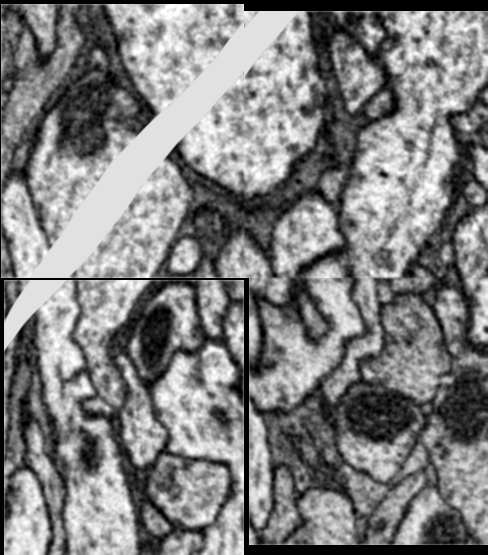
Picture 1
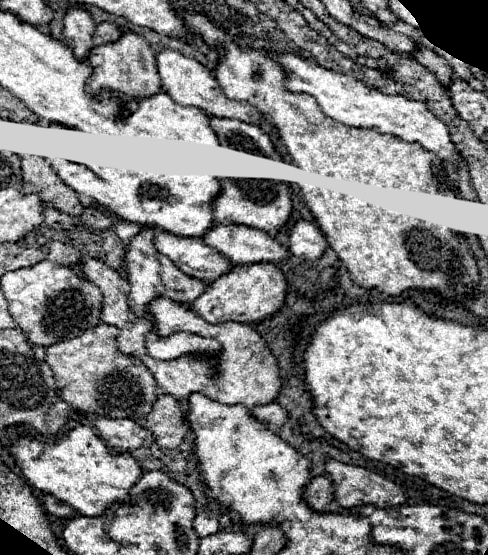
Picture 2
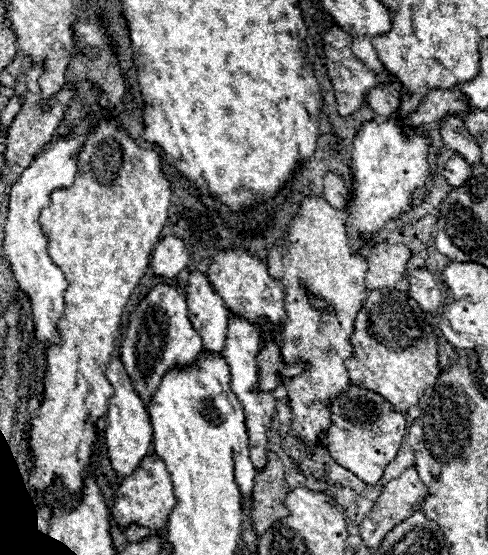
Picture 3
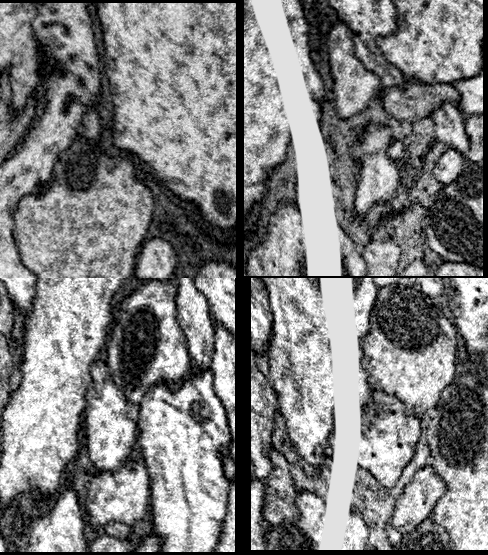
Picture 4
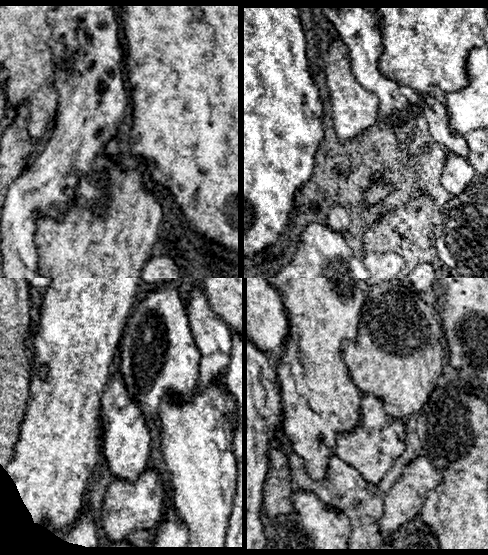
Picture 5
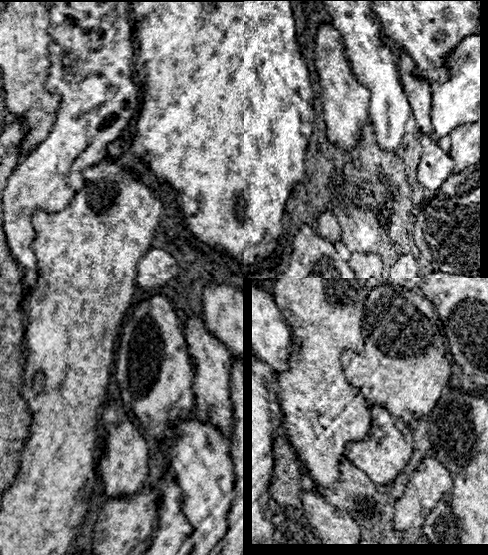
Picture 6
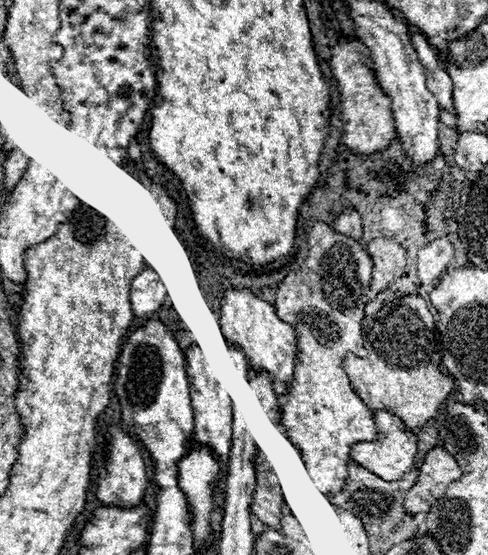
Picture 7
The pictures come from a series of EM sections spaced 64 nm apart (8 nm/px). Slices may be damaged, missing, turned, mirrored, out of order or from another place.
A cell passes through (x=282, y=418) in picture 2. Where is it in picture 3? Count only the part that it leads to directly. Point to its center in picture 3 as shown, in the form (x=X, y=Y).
(x=336, y=193)

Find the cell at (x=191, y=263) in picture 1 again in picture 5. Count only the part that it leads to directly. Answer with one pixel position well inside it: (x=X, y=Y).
(x=161, y=275)

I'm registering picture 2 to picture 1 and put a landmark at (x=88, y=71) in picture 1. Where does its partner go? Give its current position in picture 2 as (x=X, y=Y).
(x=485, y=297)

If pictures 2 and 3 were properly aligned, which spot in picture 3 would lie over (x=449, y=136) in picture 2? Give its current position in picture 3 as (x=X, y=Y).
(x=19, y=186)

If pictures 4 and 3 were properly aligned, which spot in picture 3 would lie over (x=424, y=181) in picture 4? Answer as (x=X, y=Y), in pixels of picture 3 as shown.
(x=433, y=183)

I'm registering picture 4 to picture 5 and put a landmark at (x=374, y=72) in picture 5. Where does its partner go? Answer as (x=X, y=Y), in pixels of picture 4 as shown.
(x=380, y=58)

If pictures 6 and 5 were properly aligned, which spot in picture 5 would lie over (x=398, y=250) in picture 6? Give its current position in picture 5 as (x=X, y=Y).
(x=417, y=253)

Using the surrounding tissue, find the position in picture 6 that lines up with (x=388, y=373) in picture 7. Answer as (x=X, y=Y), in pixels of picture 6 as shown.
(x=390, y=369)

